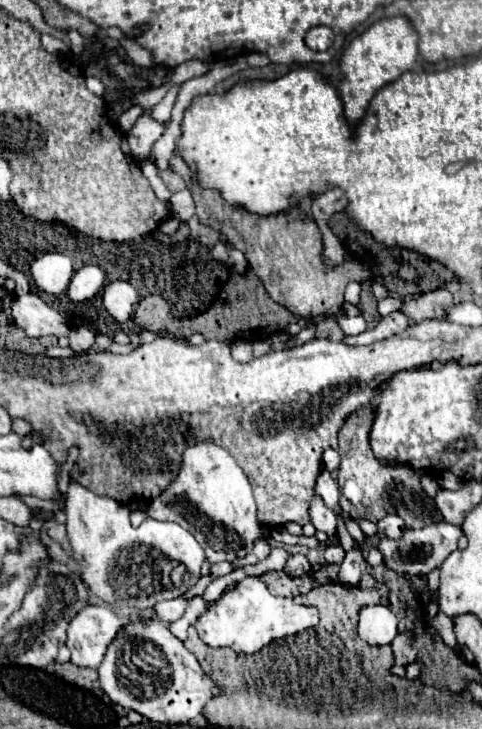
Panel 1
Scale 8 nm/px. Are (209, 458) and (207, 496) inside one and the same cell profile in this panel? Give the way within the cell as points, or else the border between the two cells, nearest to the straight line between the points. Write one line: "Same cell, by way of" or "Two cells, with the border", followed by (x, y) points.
Same cell, by way of (208, 477)

